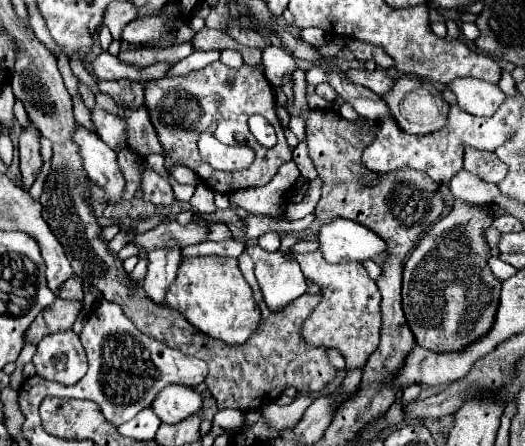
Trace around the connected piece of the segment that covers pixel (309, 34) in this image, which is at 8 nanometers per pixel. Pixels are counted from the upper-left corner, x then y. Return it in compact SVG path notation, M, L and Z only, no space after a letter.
M309 27L309 29L303 29L303 31L301 31L301 37L303 37L307 43L315 45L315 47L319 47L319 45L325 45L325 43L327 43L327 39L325 39L325 33L323 33L321 29L313 29L313 27Z

